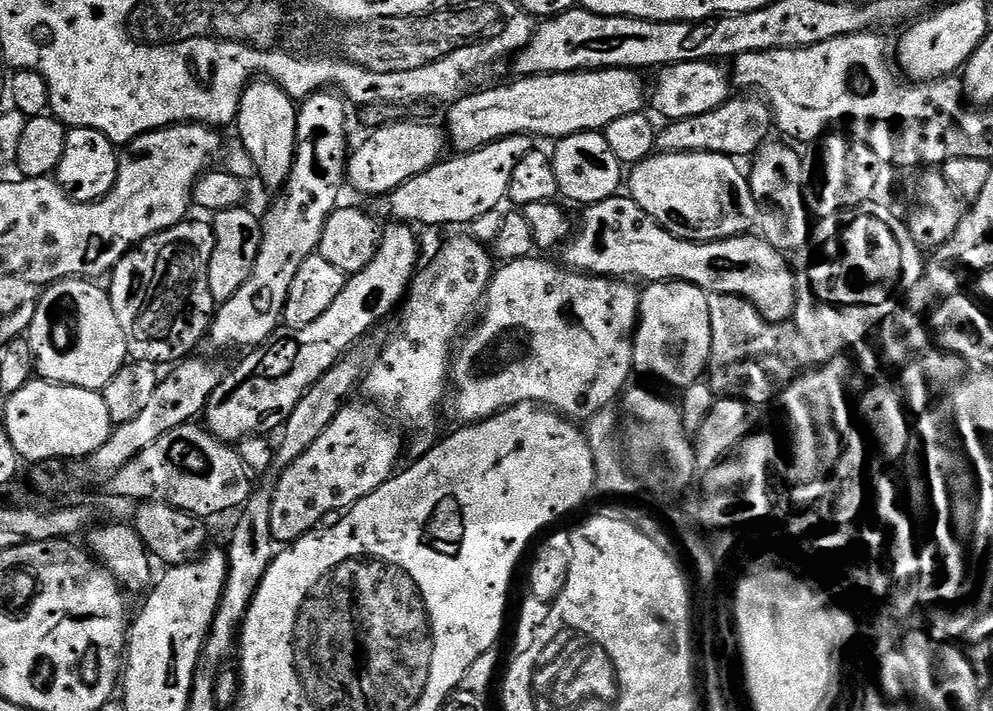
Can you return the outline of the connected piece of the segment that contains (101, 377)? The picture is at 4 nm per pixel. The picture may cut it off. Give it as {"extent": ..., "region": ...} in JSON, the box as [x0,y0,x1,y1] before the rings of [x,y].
{"extent":[26,278,129,392],"region":[[[69,278],[57,280],[39,293],[34,318],[26,333],[26,339],[30,342],[36,359],[35,375],[39,379],[100,392],[108,385],[110,378],[114,378],[114,374],[118,374],[118,370],[122,370],[124,365],[129,363],[126,334],[122,334],[118,314],[114,314],[112,298],[103,287],[99,288],[96,284],[99,283],[88,278]]]}

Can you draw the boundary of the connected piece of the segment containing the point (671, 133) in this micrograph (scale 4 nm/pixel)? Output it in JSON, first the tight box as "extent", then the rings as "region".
{"extent":[656,94,774,158],"region":[[[736,94],[725,104],[718,106],[718,110],[710,110],[706,114],[698,114],[694,118],[685,120],[674,120],[663,125],[656,133],[656,148],[660,152],[713,152],[733,158],[740,156],[751,157],[760,151],[760,148],[769,139],[768,131],[774,128],[772,109],[768,107],[767,100],[756,94]]]}

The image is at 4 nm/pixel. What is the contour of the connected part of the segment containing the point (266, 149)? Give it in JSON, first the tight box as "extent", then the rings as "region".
{"extent":[234,78,297,189],"region":[[[257,78],[244,89],[240,109],[234,121],[235,135],[250,150],[259,183],[268,188],[283,189],[296,157],[297,101],[267,78]]]}

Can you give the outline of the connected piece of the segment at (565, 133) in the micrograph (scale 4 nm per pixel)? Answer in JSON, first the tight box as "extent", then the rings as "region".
{"extent":[446,68,646,153],"region":[[[590,68],[587,70],[581,70],[579,72],[546,72],[543,76],[526,76],[523,78],[516,78],[513,84],[500,84],[497,88],[484,88],[481,92],[472,92],[461,95],[459,98],[451,101],[450,107],[452,109],[448,112],[448,124],[446,123],[446,140],[449,145],[452,144],[456,147],[457,153],[461,152],[473,152],[478,150],[482,146],[486,146],[490,142],[495,140],[501,140],[507,136],[522,136],[529,135],[533,138],[539,138],[539,136],[549,136],[552,142],[558,140],[565,140],[568,136],[573,136],[579,132],[604,132],[605,128],[610,126],[612,122],[622,118],[623,115],[634,115],[636,113],[643,113],[646,108],[646,88],[644,92],[644,80],[639,71],[634,68]]]}

